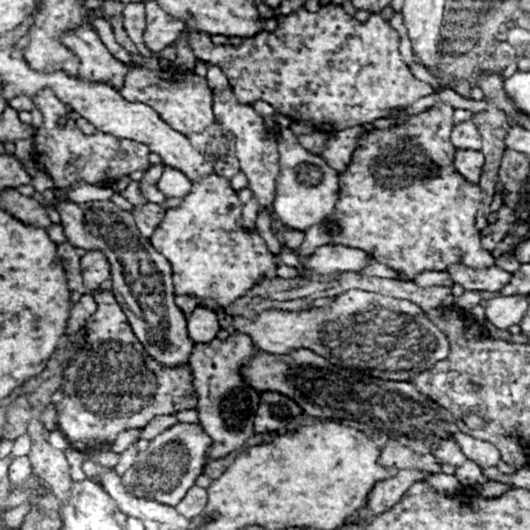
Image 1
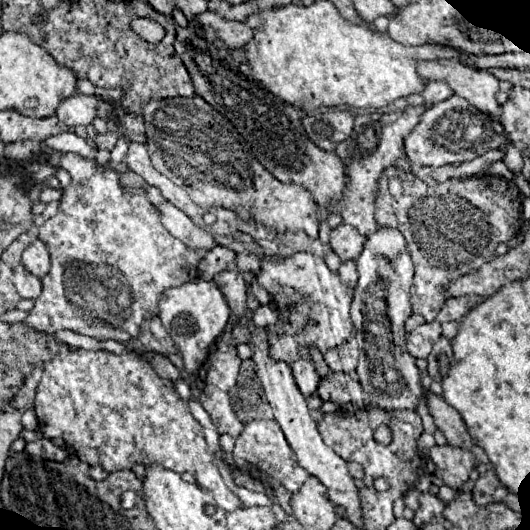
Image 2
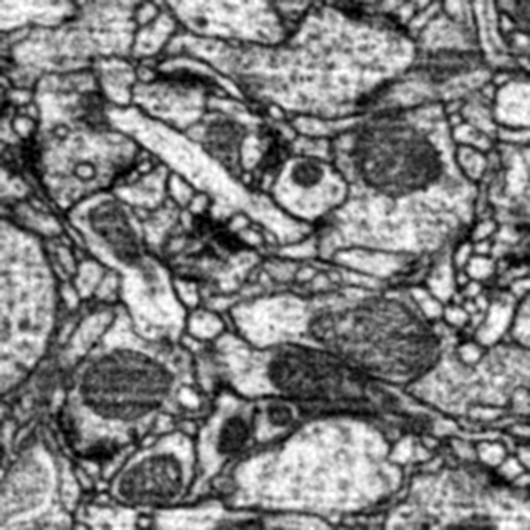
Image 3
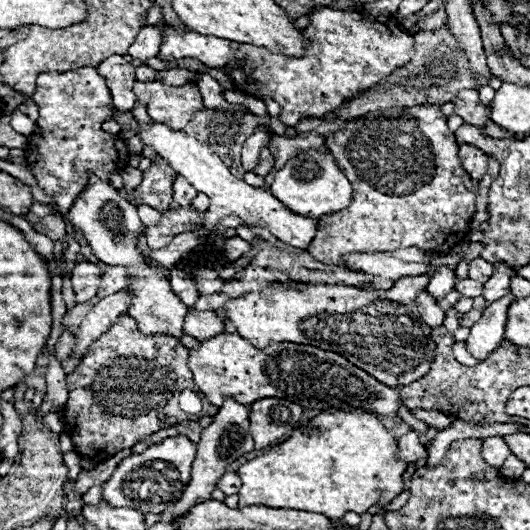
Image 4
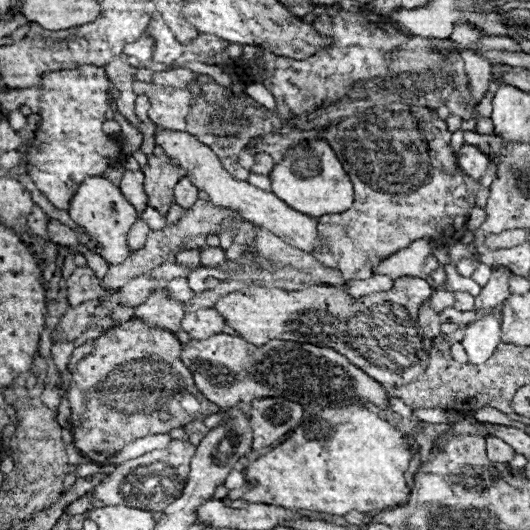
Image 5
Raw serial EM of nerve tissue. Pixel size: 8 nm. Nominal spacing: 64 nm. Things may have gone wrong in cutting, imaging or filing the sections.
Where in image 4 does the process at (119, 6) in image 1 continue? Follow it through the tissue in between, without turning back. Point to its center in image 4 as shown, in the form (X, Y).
(113, 19)

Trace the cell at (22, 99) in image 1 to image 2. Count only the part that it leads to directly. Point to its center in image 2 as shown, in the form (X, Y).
(403, 528)

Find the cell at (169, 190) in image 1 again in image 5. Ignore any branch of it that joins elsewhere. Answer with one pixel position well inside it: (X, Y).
(186, 194)

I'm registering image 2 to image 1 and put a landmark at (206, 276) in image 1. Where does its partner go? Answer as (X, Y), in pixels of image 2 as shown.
(322, 283)

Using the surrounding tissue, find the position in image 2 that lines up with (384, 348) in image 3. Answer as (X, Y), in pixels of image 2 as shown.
(199, 136)

